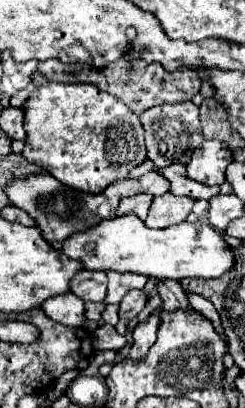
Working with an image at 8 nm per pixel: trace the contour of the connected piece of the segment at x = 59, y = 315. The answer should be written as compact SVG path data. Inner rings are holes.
M68 292L68 294L60 294L60 296L52 296L50 300L46 300L42 304L42 310L56 322L64 324L64 326L72 326L72 328L80 328L84 324L84 302Z

